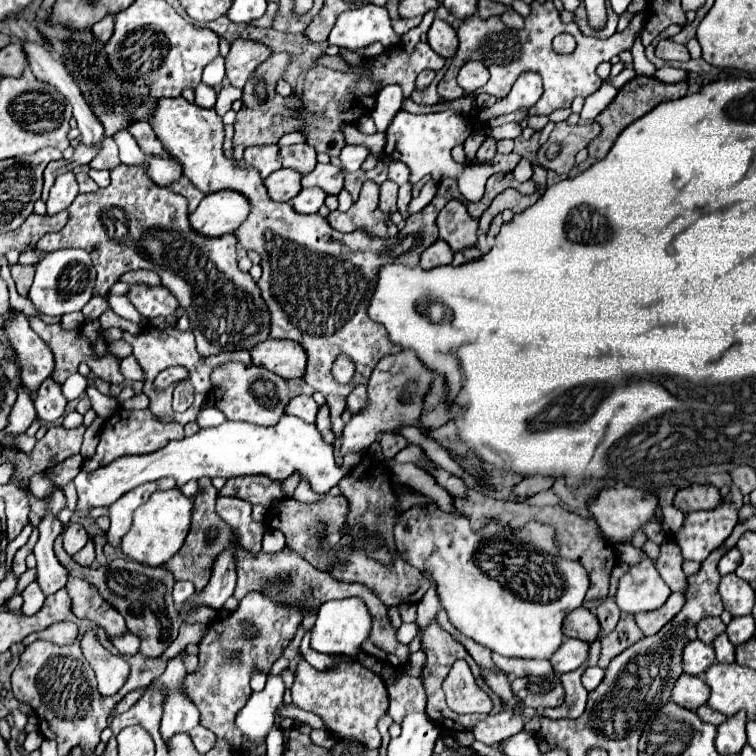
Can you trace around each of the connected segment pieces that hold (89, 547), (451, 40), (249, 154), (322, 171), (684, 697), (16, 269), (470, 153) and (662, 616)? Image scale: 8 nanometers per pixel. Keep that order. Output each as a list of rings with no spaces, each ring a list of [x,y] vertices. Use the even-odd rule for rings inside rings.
[[[88,540],[88,544],[80,550],[80,552],[76,552],[72,558],[74,558],[74,562],[78,562],[80,566],[90,566],[92,562],[94,562],[94,544],[92,544],[92,540]]]
[[[434,20],[430,30],[428,30],[428,44],[432,50],[436,50],[442,58],[452,58],[458,50],[458,36],[456,30],[444,22],[444,20]]]
[[[250,146],[244,150],[244,160],[260,172],[262,178],[268,178],[272,172],[282,168],[280,158],[278,158],[278,146]]]
[[[316,164],[310,174],[302,176],[302,188],[322,188],[326,194],[338,194],[342,190],[344,172],[334,164]]]
[[[682,674],[672,690],[672,700],[688,710],[700,708],[708,700],[708,696],[710,696],[708,684],[700,676],[690,674]]]
[[[12,266],[12,278],[16,282],[18,294],[26,296],[34,280],[34,266]]]
[[[471,134],[464,142],[464,151],[467,159],[473,159],[476,157],[476,153],[484,142],[485,136],[479,134]]]
[[[672,592],[662,608],[652,610],[652,612],[640,612],[640,614],[634,616],[638,628],[644,632],[644,636],[656,634],[664,624],[668,624],[682,610],[684,600],[686,598],[684,598],[682,592]]]

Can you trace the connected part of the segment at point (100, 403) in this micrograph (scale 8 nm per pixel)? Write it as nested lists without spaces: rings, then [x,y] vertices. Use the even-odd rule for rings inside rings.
[[[90,384],[90,392],[88,392],[88,396],[90,396],[90,402],[92,402],[94,410],[98,410],[98,416],[100,416],[102,420],[106,420],[108,416],[112,416],[112,412],[116,410],[116,400],[110,398],[110,396],[100,394],[98,388],[96,388],[94,384]]]

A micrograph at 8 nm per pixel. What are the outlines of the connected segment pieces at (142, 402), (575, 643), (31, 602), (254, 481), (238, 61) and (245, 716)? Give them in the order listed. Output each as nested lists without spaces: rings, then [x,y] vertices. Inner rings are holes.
[[[136,394],[136,396],[130,398],[130,400],[118,402],[118,406],[122,406],[122,408],[130,408],[130,410],[144,410],[144,408],[148,408],[148,404],[150,404],[150,400],[148,400],[146,394]]]
[[[564,638],[560,648],[550,656],[550,664],[556,674],[564,674],[582,666],[586,656],[588,656],[588,644],[574,638]]]
[[[32,582],[24,592],[22,592],[22,598],[24,598],[24,604],[22,604],[22,612],[26,616],[34,616],[42,604],[44,604],[44,594],[40,592],[40,586],[36,582]]]
[[[244,476],[244,478],[232,478],[226,480],[224,488],[218,492],[218,496],[234,496],[248,500],[250,504],[262,504],[270,508],[280,500],[282,494],[282,484],[272,484],[266,476]]]
[[[234,40],[230,54],[226,56],[226,76],[232,86],[244,88],[248,76],[254,72],[256,66],[260,66],[264,60],[270,58],[270,48],[266,48],[260,42],[250,40]]]
[[[272,674],[266,680],[266,688],[262,692],[254,692],[248,704],[242,708],[240,716],[236,716],[238,728],[250,740],[266,740],[268,732],[274,724],[274,710],[282,702],[284,694],[284,680],[280,674]]]

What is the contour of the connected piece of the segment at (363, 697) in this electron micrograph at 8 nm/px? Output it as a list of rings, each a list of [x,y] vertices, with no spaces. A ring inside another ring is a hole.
[[[302,660],[296,670],[292,700],[298,708],[320,716],[326,730],[334,736],[340,736],[336,740],[358,742],[368,750],[380,746],[380,734],[376,722],[382,714],[388,712],[388,692],[384,680],[372,670],[364,668],[362,664],[342,662],[336,670],[318,672],[306,660]]]

